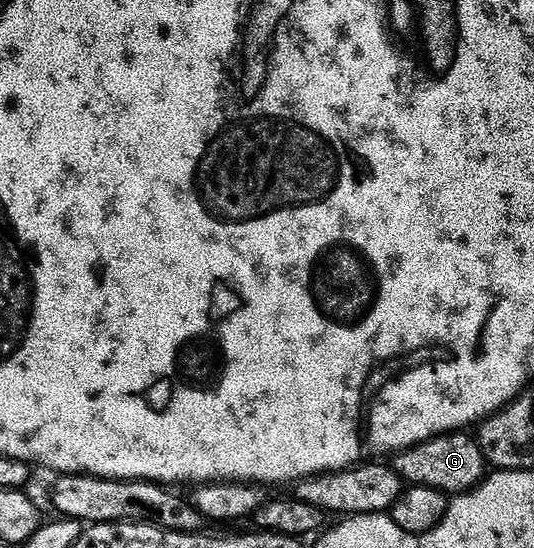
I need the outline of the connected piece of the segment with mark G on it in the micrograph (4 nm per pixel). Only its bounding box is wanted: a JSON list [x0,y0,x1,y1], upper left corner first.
[391,431,487,495]

